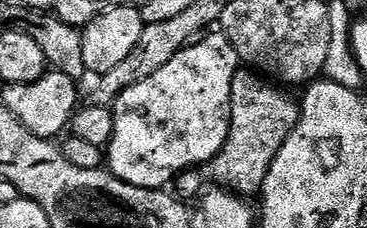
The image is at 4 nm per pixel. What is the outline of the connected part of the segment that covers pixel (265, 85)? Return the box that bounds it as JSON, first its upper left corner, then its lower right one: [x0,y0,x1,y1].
[173,68,300,200]

